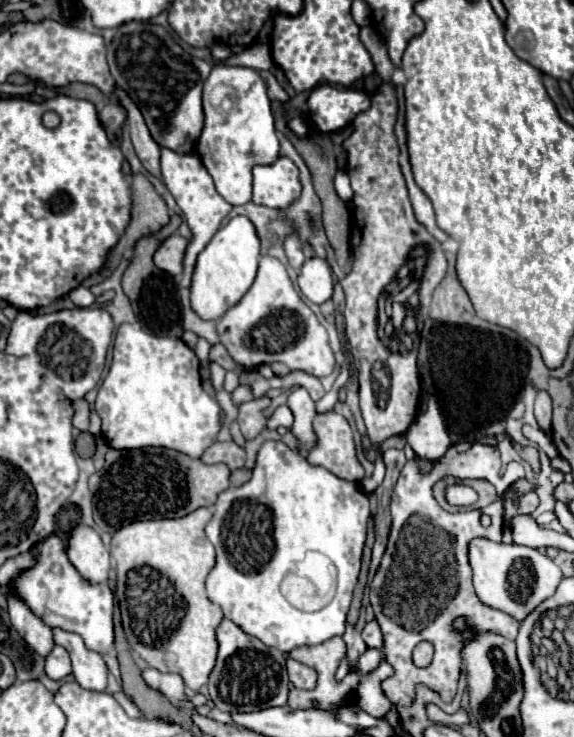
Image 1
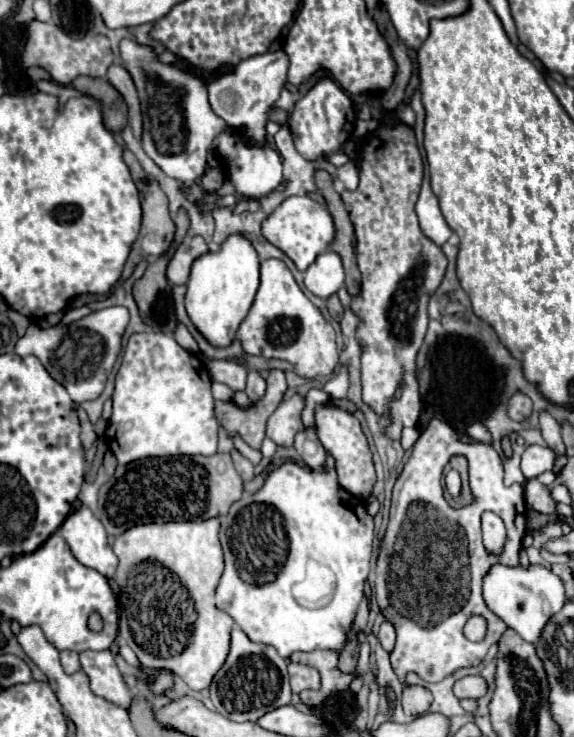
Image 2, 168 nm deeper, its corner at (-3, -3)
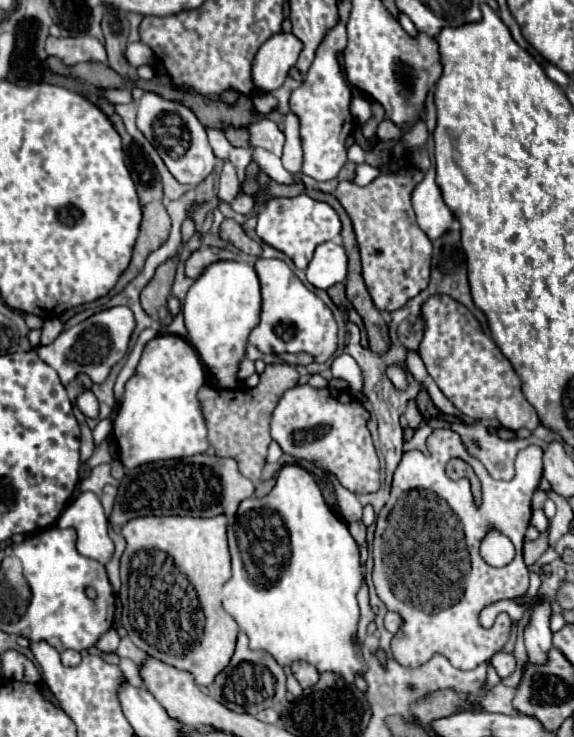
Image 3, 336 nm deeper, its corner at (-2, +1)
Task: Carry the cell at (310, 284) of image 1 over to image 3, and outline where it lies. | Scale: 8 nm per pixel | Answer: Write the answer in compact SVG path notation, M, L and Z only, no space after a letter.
M325 241L315 249L315 257L307 267L307 281L317 289L329 289L347 277L345 247L335 241Z

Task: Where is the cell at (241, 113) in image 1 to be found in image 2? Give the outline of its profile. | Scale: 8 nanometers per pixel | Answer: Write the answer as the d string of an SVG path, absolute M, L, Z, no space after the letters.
M284 51L262 53L240 61L232 71L214 77L208 83L208 97L212 111L224 119L226 129L216 137L216 155L228 169L228 183L242 197L262 197L278 187L282 181L282 163L276 149L268 145L268 111L280 97L286 83L288 57Z

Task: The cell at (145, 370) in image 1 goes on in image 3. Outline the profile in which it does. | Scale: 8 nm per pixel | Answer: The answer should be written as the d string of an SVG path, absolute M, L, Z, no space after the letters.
M159 335L145 345L137 371L125 385L123 403L113 421L121 463L127 469L163 459L191 457L209 449L207 427L197 401L197 391L203 383L205 369L195 349L183 337Z

